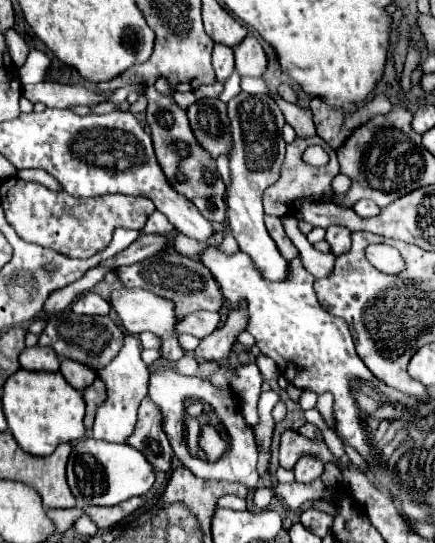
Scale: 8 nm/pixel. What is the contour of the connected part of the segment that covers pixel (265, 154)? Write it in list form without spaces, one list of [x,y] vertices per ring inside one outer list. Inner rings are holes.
[[[240,93],[228,101],[230,127],[234,137],[234,153],[230,155],[232,185],[227,191],[227,221],[239,250],[250,255],[250,259],[260,265],[258,273],[268,281],[282,281],[290,275],[290,263],[278,253],[274,239],[264,227],[262,193],[268,185],[278,179],[278,171],[284,157],[284,115],[278,105],[268,95]]]

